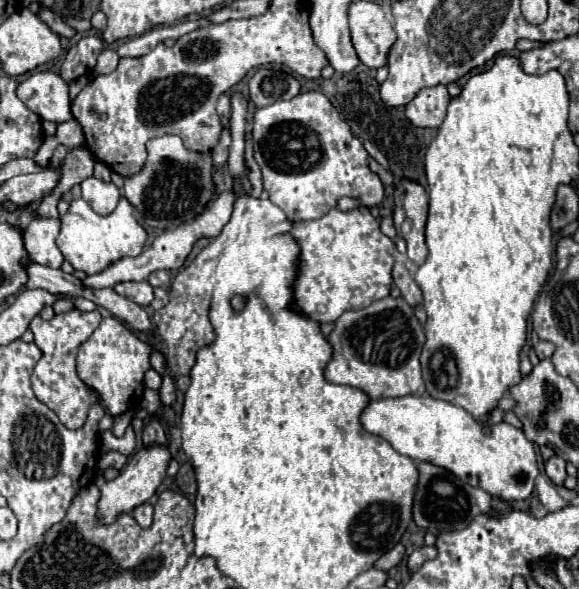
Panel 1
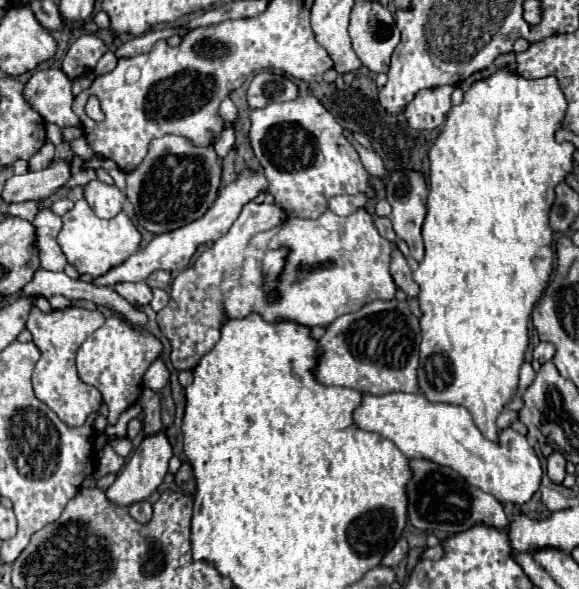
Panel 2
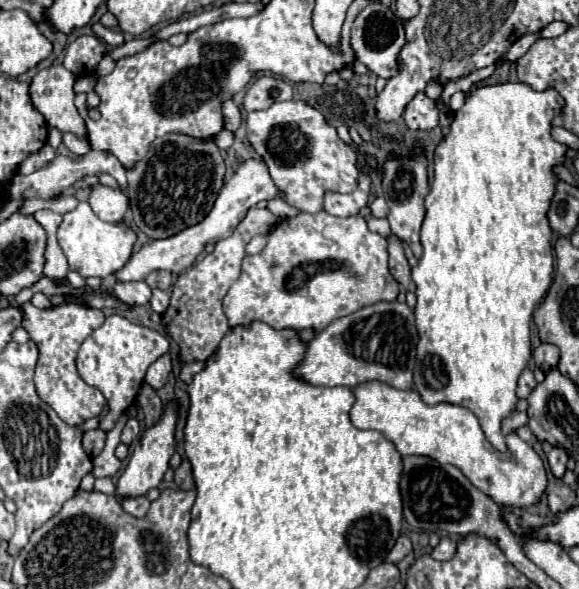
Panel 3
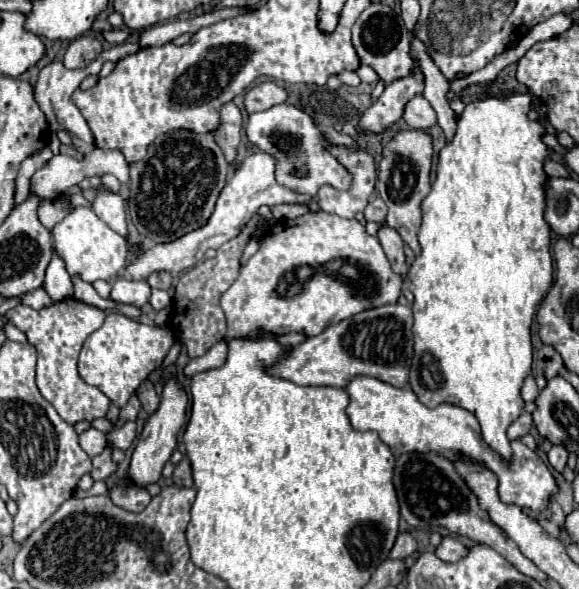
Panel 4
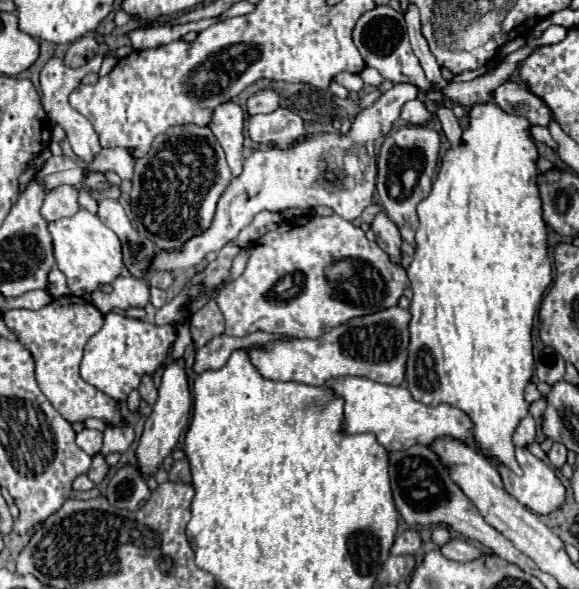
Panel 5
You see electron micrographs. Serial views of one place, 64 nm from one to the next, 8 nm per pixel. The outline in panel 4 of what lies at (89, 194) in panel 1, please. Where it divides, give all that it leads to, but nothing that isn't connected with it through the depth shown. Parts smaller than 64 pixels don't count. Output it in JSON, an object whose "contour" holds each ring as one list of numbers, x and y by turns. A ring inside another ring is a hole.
{"contour":[[100,192,92,204,92,210,96,216,106,222,114,232,128,238,128,226,126,226,126,210,124,200,114,192]]}

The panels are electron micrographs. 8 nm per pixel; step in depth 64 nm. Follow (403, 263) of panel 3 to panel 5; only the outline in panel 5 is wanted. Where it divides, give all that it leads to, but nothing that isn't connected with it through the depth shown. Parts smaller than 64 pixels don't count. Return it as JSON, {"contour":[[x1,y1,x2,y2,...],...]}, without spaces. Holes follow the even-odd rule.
{"contour":[[382,210,374,216,370,228,376,232,376,242,378,246,392,258,392,262,400,262,400,244,402,244,402,238,400,238,400,232,396,228,396,224,388,218,388,214]]}

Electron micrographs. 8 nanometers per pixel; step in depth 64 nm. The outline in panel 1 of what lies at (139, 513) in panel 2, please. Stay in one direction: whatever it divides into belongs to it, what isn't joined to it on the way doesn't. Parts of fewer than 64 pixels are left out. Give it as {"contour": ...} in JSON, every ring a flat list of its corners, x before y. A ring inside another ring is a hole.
{"contour":[[144,502,132,510,132,516,142,528,148,528,152,524,152,506,148,502]]}

